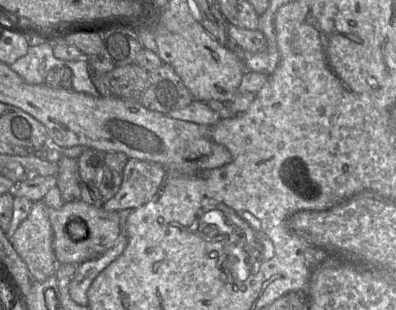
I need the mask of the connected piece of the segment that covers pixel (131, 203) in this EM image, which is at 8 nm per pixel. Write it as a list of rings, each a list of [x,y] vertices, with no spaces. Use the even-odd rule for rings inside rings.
[[[128,159],[118,192],[103,203],[110,212],[133,210],[150,201],[157,193],[167,169],[158,163]]]

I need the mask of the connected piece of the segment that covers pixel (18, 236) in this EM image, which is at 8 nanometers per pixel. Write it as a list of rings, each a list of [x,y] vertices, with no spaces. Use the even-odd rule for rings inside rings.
[[[42,200],[33,202],[29,215],[16,229],[10,242],[34,281],[44,281],[55,274],[58,263],[53,251],[52,226],[48,207]]]

